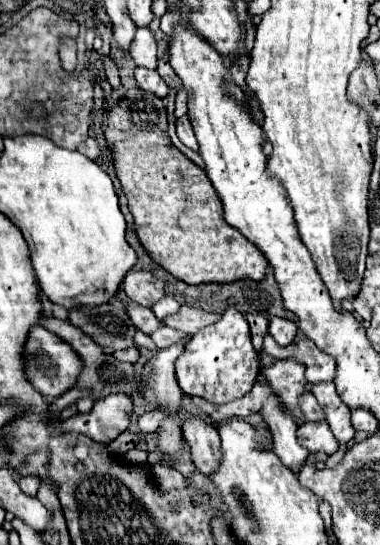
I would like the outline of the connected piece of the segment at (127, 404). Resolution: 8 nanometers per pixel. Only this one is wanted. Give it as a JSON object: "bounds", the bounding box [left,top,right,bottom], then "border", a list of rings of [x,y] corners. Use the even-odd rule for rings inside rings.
{"bounds":[54,393,132,443],"border":[[[114,393],[98,399],[88,415],[74,415],[72,419],[54,423],[60,433],[82,433],[98,443],[108,443],[116,439],[130,425],[132,401],[126,393]]]}

